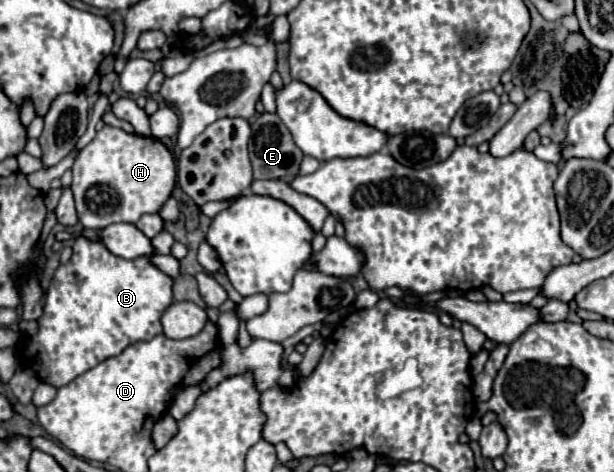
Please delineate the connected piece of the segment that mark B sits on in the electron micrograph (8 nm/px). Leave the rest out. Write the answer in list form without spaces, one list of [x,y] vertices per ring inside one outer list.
[[[86,238],[74,240],[74,254],[66,264],[60,264],[44,300],[44,314],[38,318],[38,332],[28,336],[22,346],[18,346],[22,366],[30,368],[40,382],[60,388],[72,382],[76,376],[94,368],[102,360],[120,354],[134,342],[150,340],[162,334],[160,316],[172,304],[172,278],[150,264],[148,256],[136,260],[124,260],[114,256],[104,248],[104,244],[90,242]]]

